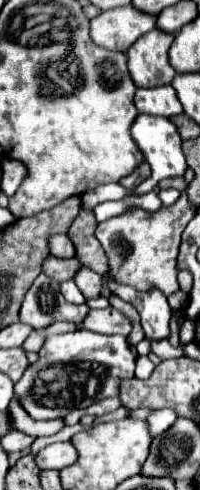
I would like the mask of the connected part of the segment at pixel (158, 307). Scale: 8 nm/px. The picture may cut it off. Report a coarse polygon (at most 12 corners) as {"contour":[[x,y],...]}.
{"contour":[[112,283],[132,303],[148,341],[168,339],[172,309],[160,291],[138,293]]}

